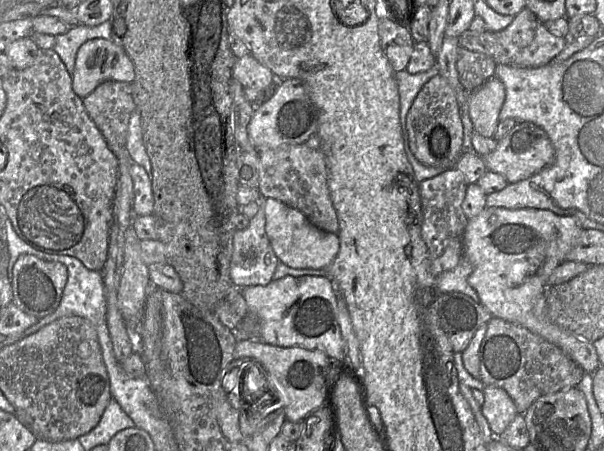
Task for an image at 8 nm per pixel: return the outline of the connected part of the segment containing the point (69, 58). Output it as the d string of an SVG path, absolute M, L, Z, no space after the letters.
M110 20L97 26L70 26L65 34L55 36L53 51L59 56L68 74L71 76L75 67L76 54L80 46L92 39L110 39L110 37Z

